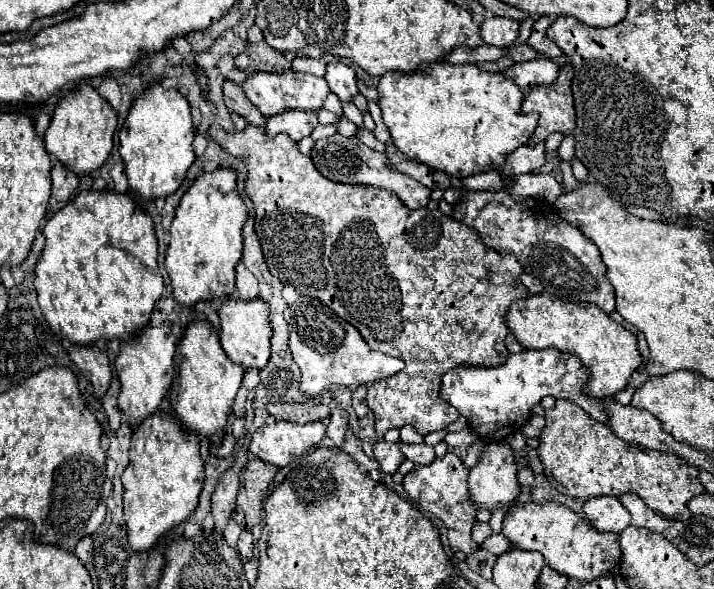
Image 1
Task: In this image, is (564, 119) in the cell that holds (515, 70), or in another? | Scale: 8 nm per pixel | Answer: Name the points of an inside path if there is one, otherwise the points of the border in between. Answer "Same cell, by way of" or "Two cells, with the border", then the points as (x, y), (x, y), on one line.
Two cells, with the border (524, 93), (526, 93), (528, 89), (531, 89), (534, 85), (537, 84), (552, 84), (557, 79), (559, 73), (558, 66)

